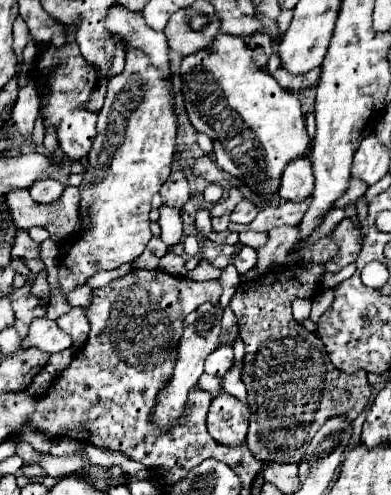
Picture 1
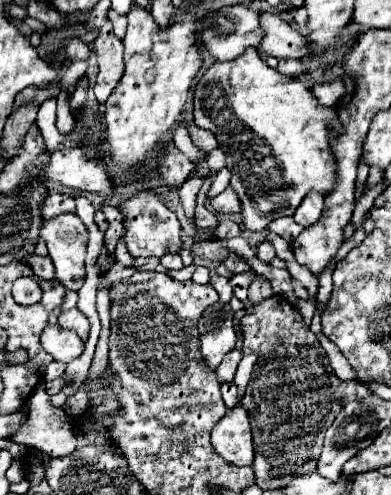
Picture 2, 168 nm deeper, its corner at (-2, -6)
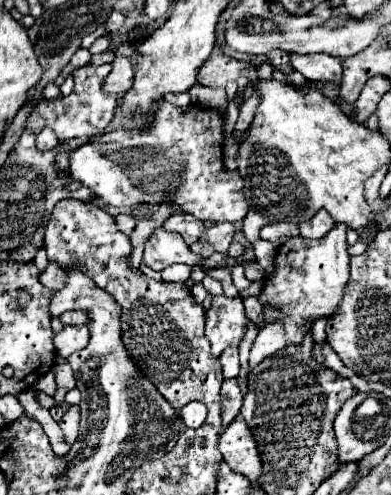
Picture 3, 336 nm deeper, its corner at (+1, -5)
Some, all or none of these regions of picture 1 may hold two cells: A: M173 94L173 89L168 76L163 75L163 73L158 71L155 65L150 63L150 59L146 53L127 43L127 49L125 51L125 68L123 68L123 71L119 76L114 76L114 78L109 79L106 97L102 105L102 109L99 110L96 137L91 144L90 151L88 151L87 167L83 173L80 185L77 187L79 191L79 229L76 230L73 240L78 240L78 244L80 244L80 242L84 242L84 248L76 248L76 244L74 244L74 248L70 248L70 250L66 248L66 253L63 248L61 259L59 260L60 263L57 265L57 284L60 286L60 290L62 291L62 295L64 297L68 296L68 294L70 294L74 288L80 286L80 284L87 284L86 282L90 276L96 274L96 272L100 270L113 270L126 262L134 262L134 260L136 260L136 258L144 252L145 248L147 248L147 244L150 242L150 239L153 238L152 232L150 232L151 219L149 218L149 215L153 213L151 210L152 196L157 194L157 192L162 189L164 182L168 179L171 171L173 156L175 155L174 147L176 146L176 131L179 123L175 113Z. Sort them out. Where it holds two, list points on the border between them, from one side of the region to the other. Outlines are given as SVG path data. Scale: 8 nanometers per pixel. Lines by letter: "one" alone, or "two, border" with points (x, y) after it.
A: one

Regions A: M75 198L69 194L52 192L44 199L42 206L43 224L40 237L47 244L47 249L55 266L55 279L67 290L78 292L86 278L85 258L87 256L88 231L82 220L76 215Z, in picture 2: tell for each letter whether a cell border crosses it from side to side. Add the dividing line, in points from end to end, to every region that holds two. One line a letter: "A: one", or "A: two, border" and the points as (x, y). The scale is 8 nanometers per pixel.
A: two, border (74, 213), (66, 212), (43, 220)

